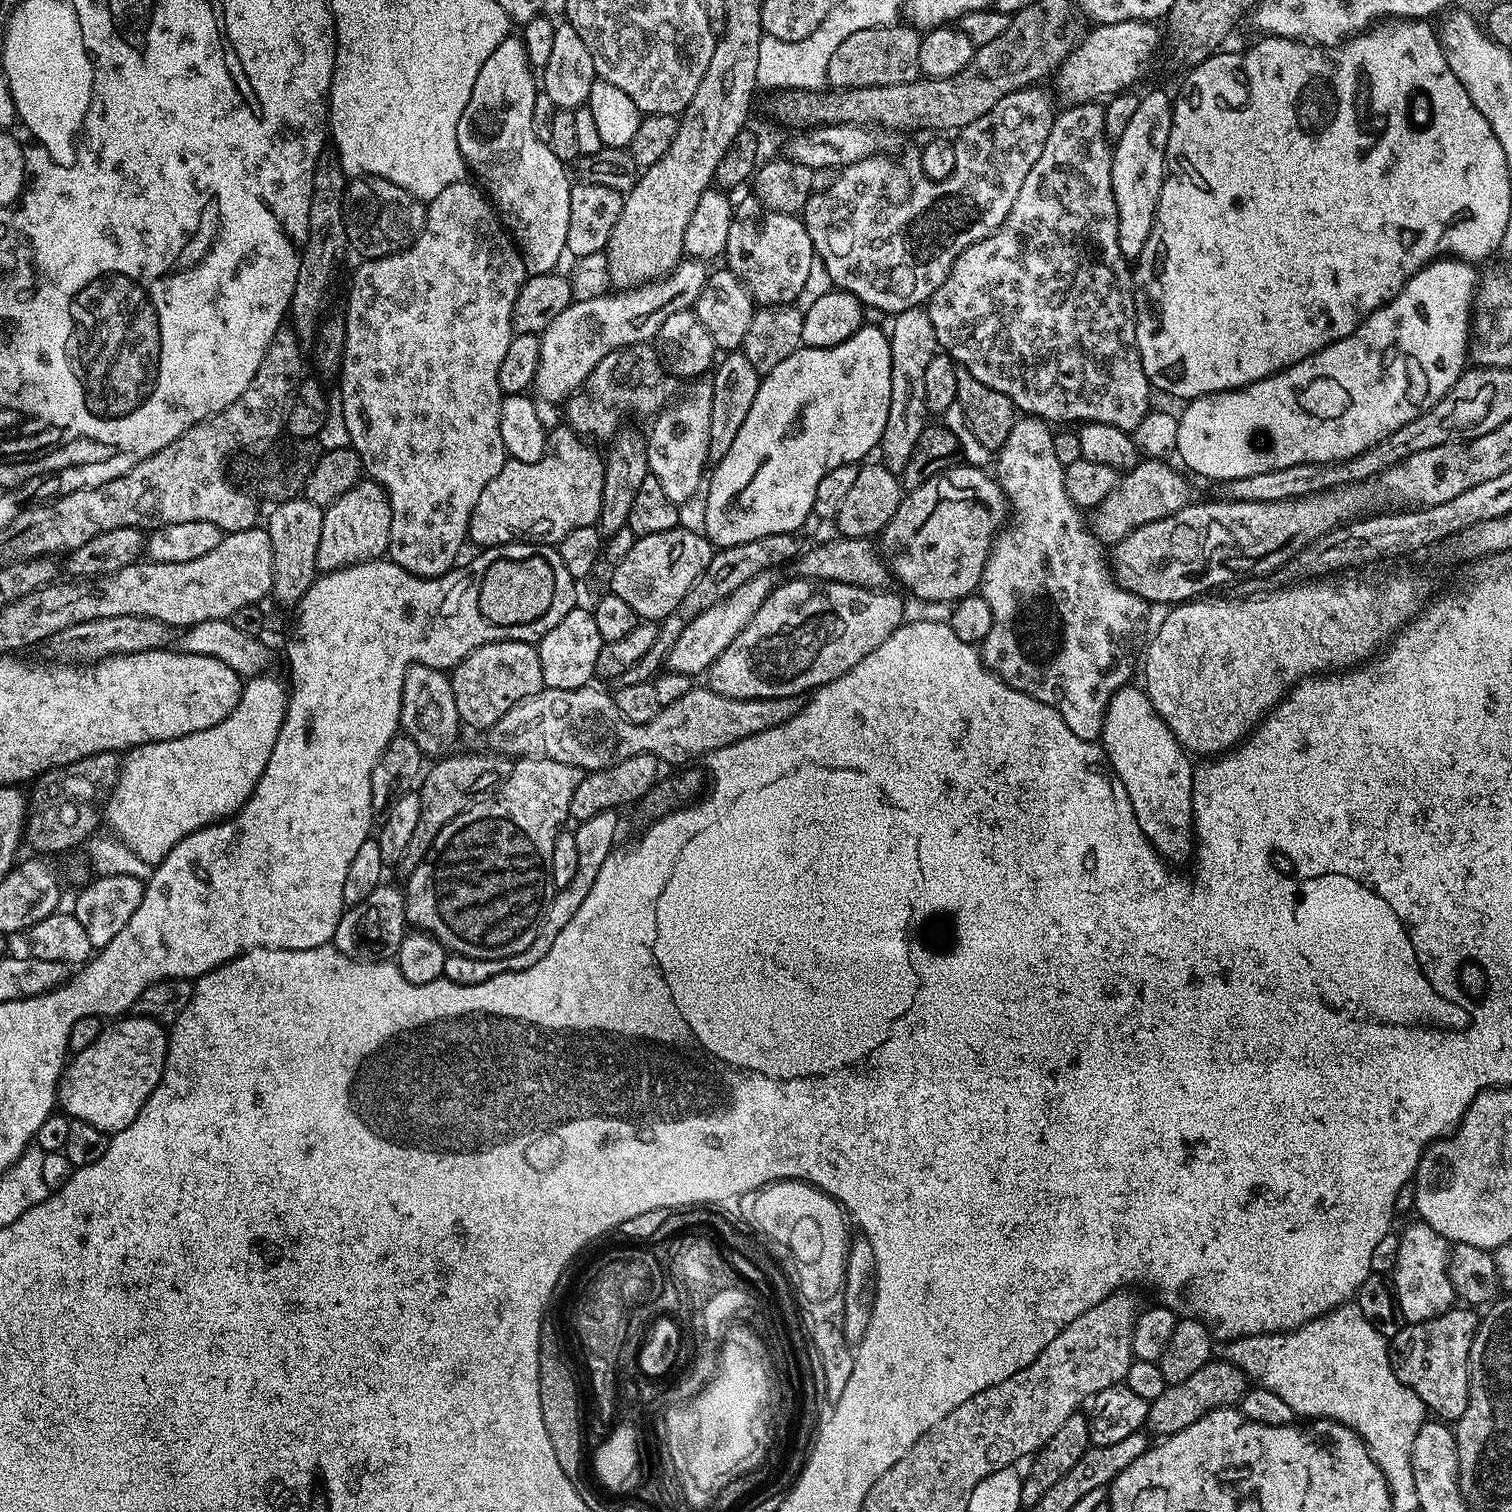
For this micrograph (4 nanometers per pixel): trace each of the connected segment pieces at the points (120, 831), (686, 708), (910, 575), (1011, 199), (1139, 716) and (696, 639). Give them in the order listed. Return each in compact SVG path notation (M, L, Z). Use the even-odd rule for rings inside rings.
M268 675L251 677L243 685L238 706L222 722L218 722L218 726L210 726L206 730L166 742L138 744L123 757L120 777L106 805L106 824L113 828L109 829L127 848L142 858L142 862L153 866L160 864L166 854L178 846L178 842L199 828L235 816L252 797L252 791L258 786L258 780L270 762L288 709L285 685L283 688L274 677Z
M589 686L574 690L544 688L538 695L525 700L523 704L516 704L498 723L487 729L487 747L509 758L545 756L588 772L609 768L638 754L650 754L657 756L661 762L668 763L669 760L672 764L680 764L683 760L694 759L695 756L707 757L709 752L718 750L722 746L730 746L750 734L758 734L762 730L770 730L774 726L785 724L802 707L801 701L794 696L739 700L713 692L708 686L703 686L704 688L693 686L673 704L661 707L660 713L650 722L635 724L624 719L624 715L616 709L616 701L611 691L603 692L596 687Z
M964 462L961 468L949 466L939 476L929 476L912 493L907 493L891 522L879 533L878 548L882 553L888 571L896 576L920 600L933 600L936 604L955 602L977 591L984 567L991 554L996 537L1002 532L1010 516L1008 497L1000 489L995 475L971 468Z
M1040 86L1012 92L994 110L982 114L982 118L963 129L956 149L956 169L950 178L926 178L919 151L913 150L901 156L877 154L851 164L825 192L813 191L802 219L810 234L812 251L829 271L833 285L854 294L869 309L877 308L880 312L899 314L927 305L946 282L958 257L972 244L996 232L1012 216L1022 182L1026 182L1032 164L1038 162L1058 115L1057 109L1052 109L1053 93L1049 92L1043 92Z
M1125 686L1119 688L1116 693L1110 698L1108 703L1108 709L1104 715L1104 728L1100 731L1100 740L1102 741L1102 747L1106 755L1108 755L1108 762L1112 766L1112 771L1116 773L1116 777L1126 786L1126 790L1132 799L1132 809L1136 813L1139 822L1140 829L1147 837L1149 843L1156 849L1157 853L1161 857L1169 858L1168 856L1184 856L1188 852L1188 839L1193 839L1194 836L1194 780L1193 777L1188 777L1192 772L1192 764L1190 761L1189 753L1185 752L1184 747L1178 742L1178 738L1168 728L1168 723L1163 720L1159 714L1156 713L1156 707L1152 705L1152 699L1148 697L1147 692L1143 687Z
M775 571L758 574L754 578L750 578L750 582L738 586L738 590L734 590L734 594L730 594L726 599L719 600L714 606L710 606L710 610L698 614L698 618L694 618L694 622L690 622L690 626L686 626L686 630L682 630L678 642L674 642L666 661L667 667L678 674L693 678L699 677L699 672L700 675L707 673L716 659L726 650L726 646L730 646L730 642L734 642L734 638L738 638L738 634L742 634L742 630L746 630L746 626L752 621L754 614L758 614L758 610L762 610L762 602L766 602L766 598L772 593L773 588L777 587L776 575Z

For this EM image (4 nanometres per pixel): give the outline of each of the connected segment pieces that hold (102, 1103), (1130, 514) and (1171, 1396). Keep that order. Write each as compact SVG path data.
M128 1014L112 1023L105 1027L98 1039L86 1046L86 1050L75 1053L67 1061L64 1074L60 1077L58 1104L72 1120L90 1122L90 1126L109 1134L123 1134L134 1121L140 1119L142 1106L148 1104L158 1082L164 1078L164 1063L170 1054L170 1036L165 1025L149 1016Z
M1144 458L1121 479L1120 485L1106 498L1090 516L1090 527L1105 545L1114 546L1129 536L1138 526L1146 522L1158 522L1158 518L1173 516L1193 499L1189 477L1179 467L1171 468L1164 458Z
M1213 1358L1206 1366L1202 1366L1202 1370L1198 1370L1198 1374L1190 1374L1190 1378L1186 1378L1186 1382L1181 1384L1168 1385L1157 1400L1149 1403L1147 1427L1153 1428L1158 1434L1157 1437L1167 1438L1178 1430L1186 1430L1186 1426L1198 1422L1198 1418L1216 1408L1239 1405L1240 1399L1248 1393L1249 1387L1250 1379L1247 1373L1226 1359Z

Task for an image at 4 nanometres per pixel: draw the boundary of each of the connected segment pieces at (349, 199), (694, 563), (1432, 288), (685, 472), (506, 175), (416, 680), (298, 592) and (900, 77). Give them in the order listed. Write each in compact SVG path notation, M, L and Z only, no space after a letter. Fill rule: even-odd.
M361 176L347 185L344 194L344 221L349 245L361 252L361 257L377 260L393 256L410 247L424 231L428 217L425 201L402 190L382 176Z
M677 526L662 534L639 537L634 542L630 552L626 554L626 558L611 569L611 595L622 598L622 602L626 602L635 610L637 617L643 618L645 621L663 622L678 606L678 602L682 602L682 598L686 598L688 591L695 586L700 575L706 570L708 563L712 561L714 548L708 537L699 531L696 531L697 533L691 532L690 529L684 527Z
M1437 258L1421 272L1416 272L1404 284L1404 289L1397 294L1389 304L1384 304L1378 310L1366 316L1361 324L1346 338L1333 344L1327 344L1320 352L1308 356L1302 362L1275 372L1264 380L1248 384L1245 388L1234 388L1230 392L1211 392L1209 396L1197 396L1187 405L1184 413L1179 413L1179 438L1177 442L1178 456L1184 459L1183 467L1189 473L1197 472L1208 480L1241 480L1250 474L1266 474L1274 470L1282 470L1282 466L1298 466L1304 462L1334 462L1354 458L1362 454L1362 450L1370 450L1378 442L1394 430L1414 422L1426 410L1436 405L1448 391L1458 382L1458 378L1466 371L1470 360L1470 329L1472 326L1472 310L1478 289L1477 265L1475 263L1455 258Z
M708 382L700 383L704 384L698 385L692 396L678 401L676 405L673 403L665 407L651 421L652 433L647 433L646 436L648 471L661 480L666 496L677 506L684 506L699 488L701 491L706 480L704 467L710 463L708 447L712 421L712 385Z
M523 39L502 40L498 50L484 57L482 70L476 72L474 90L468 93L468 105L458 122L458 144L463 163L472 167L473 174L477 176L475 179L488 183L487 195L506 221L507 231L524 258L525 269L533 276L541 276L553 271L560 255L565 255L566 230L570 226L570 194L574 184L568 181L565 161L559 160L547 139L540 137L539 140L532 129L532 119L536 116L536 92L538 96L538 80L532 75L534 69Z
M415 664L408 668L402 686L400 726L403 735L409 736L425 757L440 758L453 751L452 743L455 742L460 728L462 729L462 721L447 671L431 668L425 664Z
M303 498L281 500L268 516L266 531L272 543L272 591L271 599L280 604L299 605L300 600L310 590L318 575L316 559L318 544L322 538L322 518L324 508Z
M904 22L889 24L887 28L858 30L858 34L850 34L850 38L846 38L846 42L842 42L842 46L838 46L827 60L826 72L828 68L828 80L832 83L829 85L836 90L877 88L921 79L921 39L921 33Z

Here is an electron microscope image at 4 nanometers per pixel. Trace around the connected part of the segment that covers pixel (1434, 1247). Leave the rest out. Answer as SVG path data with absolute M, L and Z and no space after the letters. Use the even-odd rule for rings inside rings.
M1415 1223L1399 1233L1397 1260L1390 1273L1390 1287L1395 1293L1399 1315L1410 1324L1438 1318L1458 1300L1448 1273L1449 1241L1439 1236L1430 1225Z

